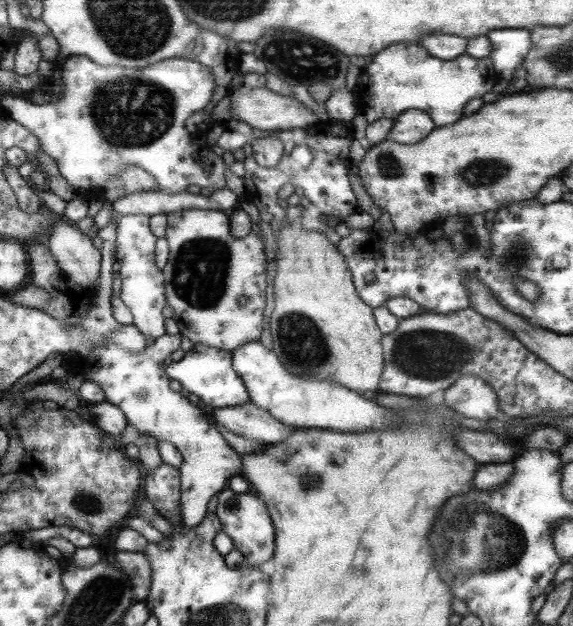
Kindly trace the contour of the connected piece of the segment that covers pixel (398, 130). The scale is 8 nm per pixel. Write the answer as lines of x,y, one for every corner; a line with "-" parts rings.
409,109
393,119
392,127
388,130
385,140
398,144
418,143
425,140
435,127
433,118
425,111

